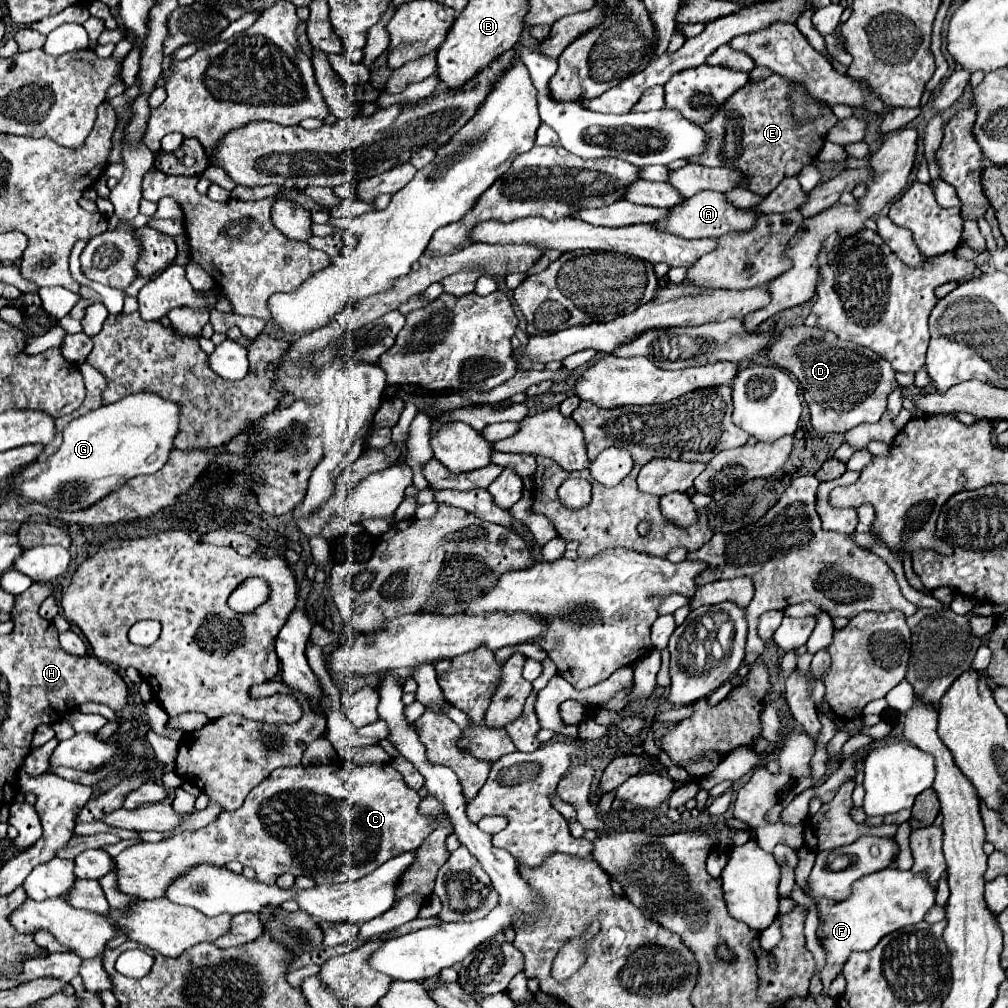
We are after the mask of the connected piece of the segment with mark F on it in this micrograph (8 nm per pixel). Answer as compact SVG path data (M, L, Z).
M887 867L883 871L871 873L851 887L851 895L843 901L823 899L817 905L819 913L819 929L817 937L821 939L821 947L825 951L825 967L817 971L823 983L823 994L827 995L831 981L841 975L843 965L847 963L853 951L871 951L877 941L905 925L913 925L923 921L925 913L935 903L935 889L927 885L927 875L901 871L895 867Z

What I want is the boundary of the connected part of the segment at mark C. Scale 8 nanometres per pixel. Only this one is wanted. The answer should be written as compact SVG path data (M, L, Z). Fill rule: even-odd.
M333 761L329 765L309 765L309 767L287 767L275 769L259 787L255 787L245 803L235 809L221 813L213 823L195 831L179 833L159 843L137 843L115 857L117 889L125 895L137 899L157 899L163 897L167 881L173 881L199 861L211 861L213 865L225 865L229 861L239 861L245 867L253 867L259 881L275 883L279 875L305 875L317 883L347 883L373 873L385 861L406 851L417 849L423 839L431 833L431 823L417 811L421 797L413 791L391 763L371 763L371 765L351 765L349 761Z

